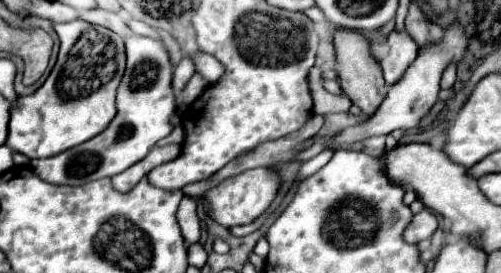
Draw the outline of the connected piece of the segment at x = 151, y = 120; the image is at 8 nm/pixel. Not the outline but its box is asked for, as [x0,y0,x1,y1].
[31,35,176,185]

